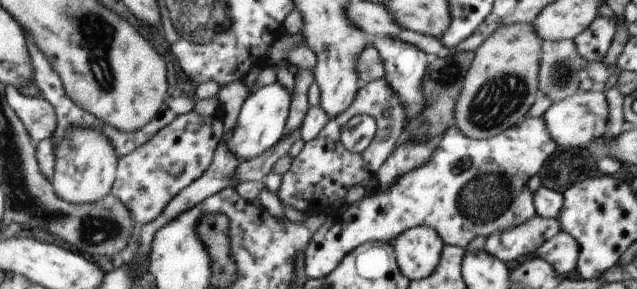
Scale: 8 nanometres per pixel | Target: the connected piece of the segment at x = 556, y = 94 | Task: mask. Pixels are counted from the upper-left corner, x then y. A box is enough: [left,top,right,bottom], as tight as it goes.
[538,39,586,102]

